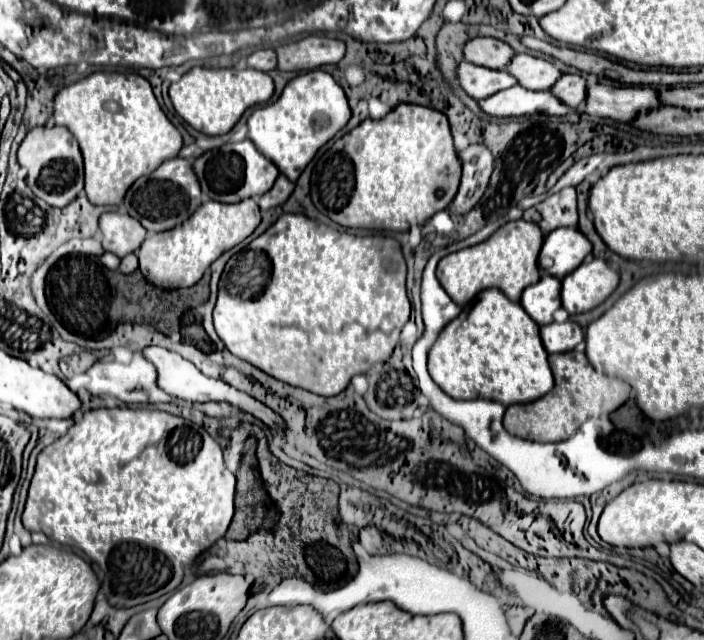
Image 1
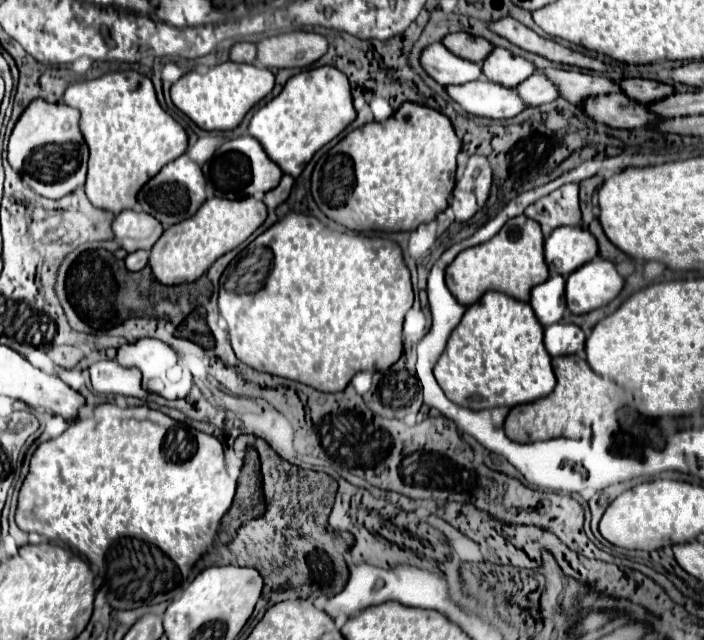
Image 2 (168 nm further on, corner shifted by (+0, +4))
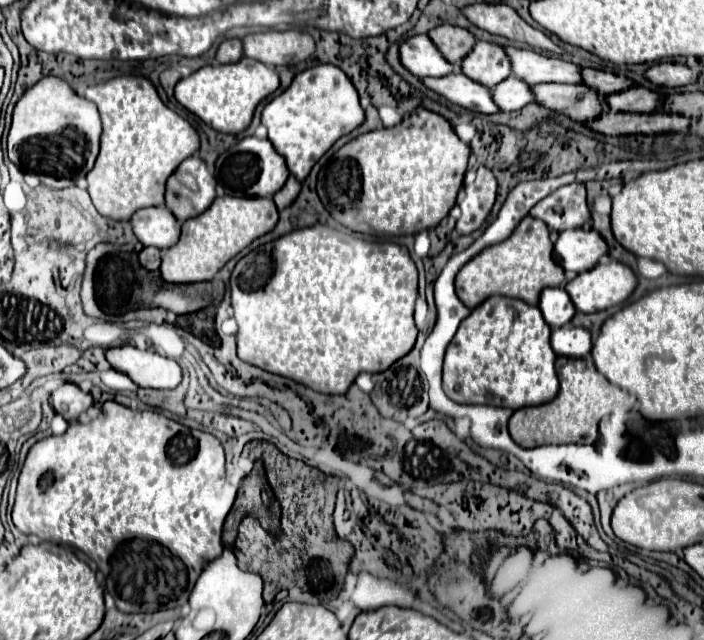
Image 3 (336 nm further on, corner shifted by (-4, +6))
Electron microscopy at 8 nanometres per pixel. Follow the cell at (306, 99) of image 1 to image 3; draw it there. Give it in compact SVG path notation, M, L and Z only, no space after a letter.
M318 64L314 68L308 68L300 74L296 74L290 88L284 90L280 96L276 96L272 102L268 102L262 110L262 124L268 128L270 142L276 146L278 154L284 156L288 170L296 178L300 178L300 182L306 180L312 166L330 150L330 146L338 138L342 138L344 134L350 134L362 122L364 122L364 110L358 102L358 92L356 92L354 84L338 66L332 66L332 64Z

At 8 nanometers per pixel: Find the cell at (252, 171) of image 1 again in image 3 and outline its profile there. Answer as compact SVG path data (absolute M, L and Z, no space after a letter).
M256 136L240 140L236 146L232 146L228 152L224 152L218 158L216 164L216 178L218 184L224 188L226 194L230 196L240 196L240 198L264 198L264 196L274 196L288 180L290 172L286 168L284 158L274 150L270 140L260 140Z

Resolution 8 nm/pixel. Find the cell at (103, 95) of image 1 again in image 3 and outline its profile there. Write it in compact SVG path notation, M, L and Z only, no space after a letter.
M120 76L94 84L84 94L98 106L102 118L102 142L94 168L88 172L88 192L96 210L112 220L130 220L140 208L162 206L168 176L200 148L194 126L172 112L148 78Z

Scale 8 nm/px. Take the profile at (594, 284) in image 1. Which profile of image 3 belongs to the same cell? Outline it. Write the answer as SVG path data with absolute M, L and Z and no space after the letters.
M612 260L578 274L566 284L566 292L576 310L598 312L624 302L634 292L636 284L636 274L628 266Z

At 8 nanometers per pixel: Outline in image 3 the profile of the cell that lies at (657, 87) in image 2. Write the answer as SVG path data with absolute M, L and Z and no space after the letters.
M582 68L582 84L594 88L600 94L612 94L632 86L632 82L626 80L624 76L616 76L616 74L594 70L594 68Z

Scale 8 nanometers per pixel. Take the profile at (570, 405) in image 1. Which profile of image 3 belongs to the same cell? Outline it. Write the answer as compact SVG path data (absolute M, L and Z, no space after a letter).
M590 356L556 358L556 372L560 380L558 396L542 406L516 410L508 422L512 440L522 448L536 448L544 444L594 444L598 440L598 422L614 410L616 386L596 370Z

